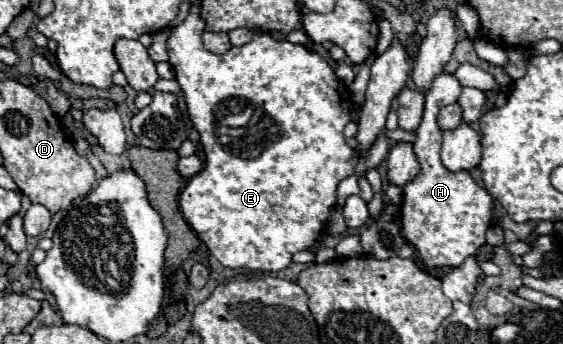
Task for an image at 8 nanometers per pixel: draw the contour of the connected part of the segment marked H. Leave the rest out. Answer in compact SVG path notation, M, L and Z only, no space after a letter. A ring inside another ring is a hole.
M443 71L433 79L433 87L425 95L425 115L417 129L417 141L413 143L421 171L403 187L401 231L429 269L459 267L485 243L485 231L491 225L493 197L479 187L467 171L451 173L439 159L441 129L437 125L437 113L441 107L455 103L461 89L461 83L457 83L457 77L451 73Z

